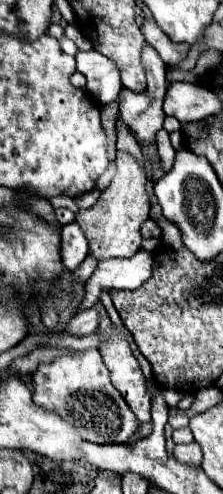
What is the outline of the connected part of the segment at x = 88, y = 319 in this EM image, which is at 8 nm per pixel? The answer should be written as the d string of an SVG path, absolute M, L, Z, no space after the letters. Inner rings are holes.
M96 306L88 308L88 310L84 310L84 312L74 314L74 316L66 322L66 326L64 326L64 330L66 330L68 334L72 334L72 336L88 336L88 334L92 334L96 328L98 328L98 308L96 308Z

